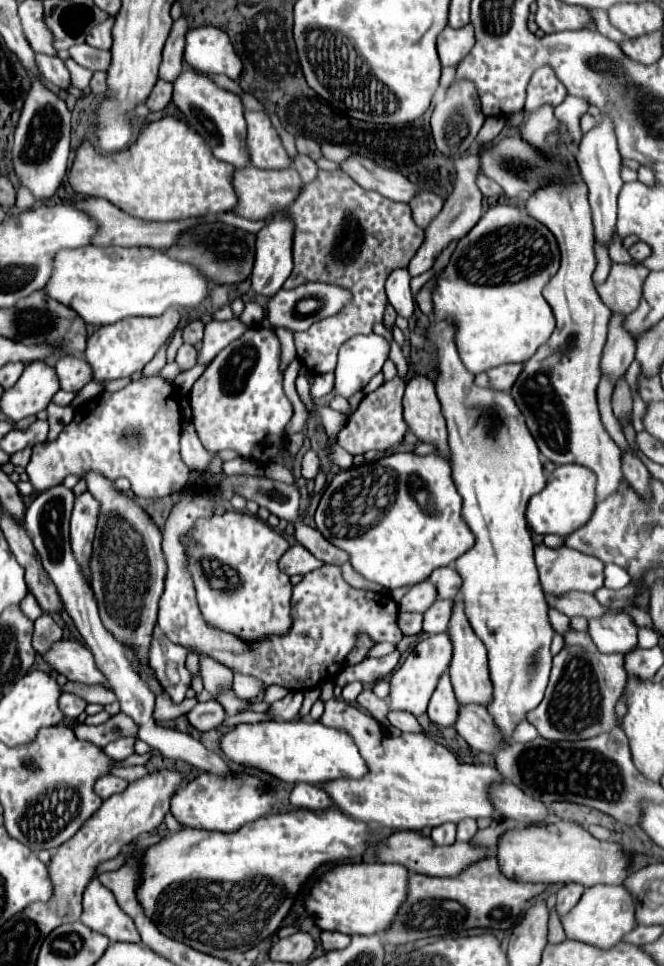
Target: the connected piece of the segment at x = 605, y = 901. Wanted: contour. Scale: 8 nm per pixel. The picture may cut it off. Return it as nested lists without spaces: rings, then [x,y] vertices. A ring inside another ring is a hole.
[[[594,885],[586,889],[578,905],[568,915],[562,917],[562,925],[564,925],[566,937],[584,941],[600,949],[610,949],[616,943],[620,943],[624,935],[636,927],[634,899],[624,885]]]

